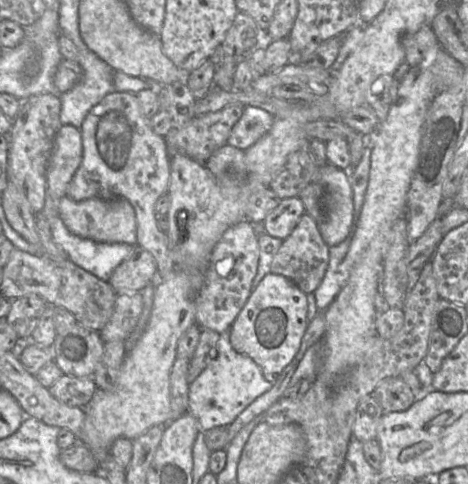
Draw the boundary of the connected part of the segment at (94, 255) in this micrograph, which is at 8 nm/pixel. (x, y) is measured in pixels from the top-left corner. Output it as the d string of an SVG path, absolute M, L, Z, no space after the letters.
M47 188L44 207L40 213L49 222L53 240L63 249L69 260L97 278L108 282L114 269L133 253L138 246L137 243L135 245L126 243L101 243L75 235L67 229L59 217L57 203L57 200L53 200Z

